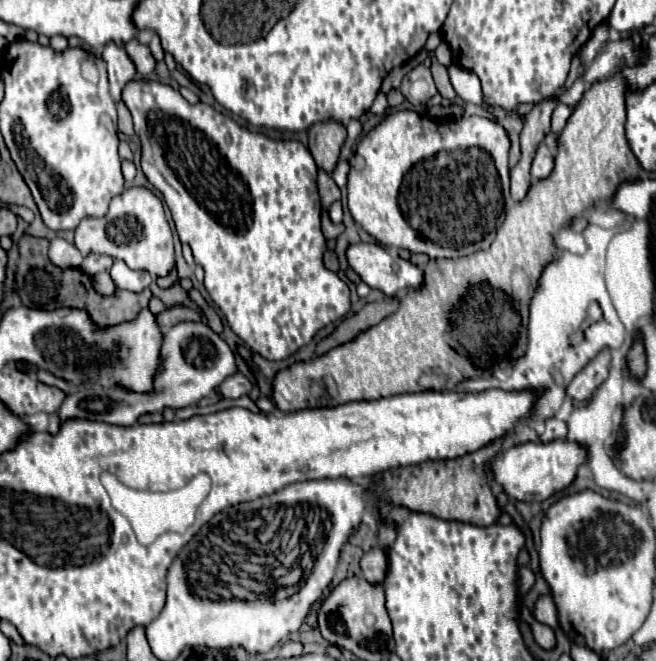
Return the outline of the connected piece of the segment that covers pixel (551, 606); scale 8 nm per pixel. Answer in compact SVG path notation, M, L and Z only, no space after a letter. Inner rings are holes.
M541 596L535 604L535 612L533 612L535 620L541 622L541 624L547 624L551 628L557 628L559 622L557 622L557 610L555 610L555 602L551 596Z

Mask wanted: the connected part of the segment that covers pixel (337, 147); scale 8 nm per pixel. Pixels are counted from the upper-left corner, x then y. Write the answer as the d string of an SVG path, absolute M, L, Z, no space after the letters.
M319 122L311 126L309 150L311 156L315 158L317 168L325 170L327 174L333 172L345 138L347 138L347 130L337 122Z

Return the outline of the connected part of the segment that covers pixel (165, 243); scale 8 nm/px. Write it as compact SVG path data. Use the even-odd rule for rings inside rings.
M133 186L123 194L111 200L109 212L103 218L85 218L79 228L75 230L75 246L77 250L87 256L91 252L105 254L111 258L121 258L133 270L147 270L153 278L163 278L175 266L175 252L173 252L173 234L169 222L165 218L163 202L145 188ZM123 218L135 218L139 226L125 226Z

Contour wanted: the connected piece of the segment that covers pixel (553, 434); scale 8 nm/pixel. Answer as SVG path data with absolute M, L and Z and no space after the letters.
M557 418L545 420L545 432L541 434L541 442L551 442L551 440L563 440L567 436L567 424Z

